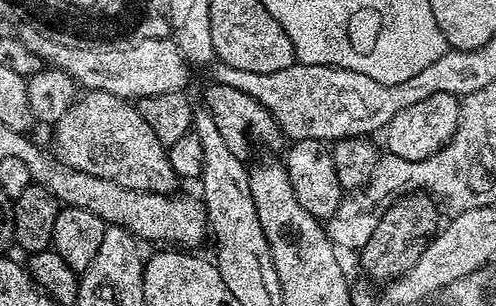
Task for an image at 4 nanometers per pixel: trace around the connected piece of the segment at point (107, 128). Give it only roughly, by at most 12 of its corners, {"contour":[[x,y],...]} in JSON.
{"contour":[[83,93],[54,125],[82,174],[163,196],[167,147],[135,103]]}

